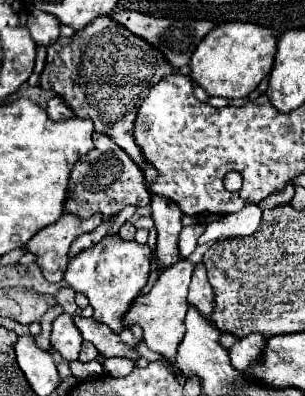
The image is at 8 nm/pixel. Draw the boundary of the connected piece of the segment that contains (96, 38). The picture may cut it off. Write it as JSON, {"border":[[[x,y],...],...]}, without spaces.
{"border":[[[109,16],[95,18],[83,30],[75,32],[71,38],[59,38],[47,48],[47,62],[41,72],[41,88],[61,96],[75,116],[91,118],[95,122],[95,132],[109,136],[119,148],[123,148],[131,160],[143,170],[149,184],[155,184],[159,172],[143,162],[143,154],[133,140],[135,116],[139,104],[145,100],[153,84],[163,80],[163,76],[175,74],[177,70],[163,60],[157,48],[151,48],[147,40],[131,34],[131,30],[115,24]]]}

